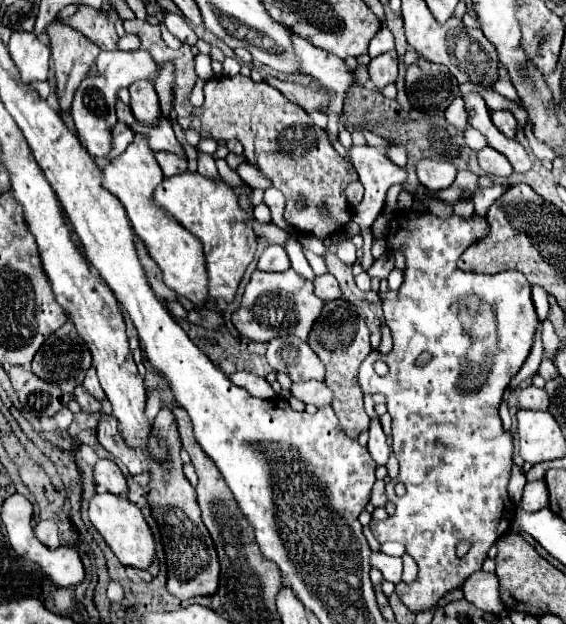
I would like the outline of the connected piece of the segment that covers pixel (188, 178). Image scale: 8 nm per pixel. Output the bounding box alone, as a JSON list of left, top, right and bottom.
[153,172,257,302]

